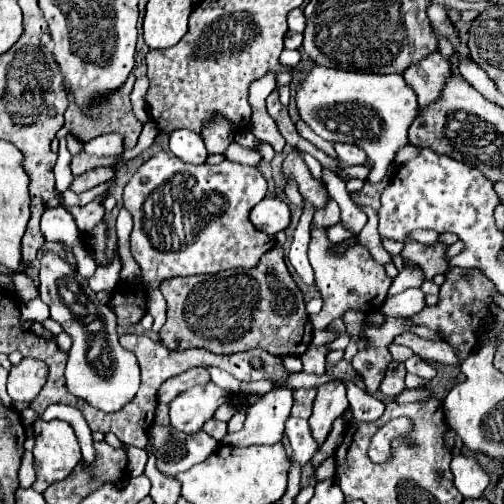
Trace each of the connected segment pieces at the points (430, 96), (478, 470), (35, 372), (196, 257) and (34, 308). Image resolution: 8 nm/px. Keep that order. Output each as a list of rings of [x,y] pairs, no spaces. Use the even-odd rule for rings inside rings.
[[[431,52],[421,62],[411,64],[411,68],[407,68],[403,78],[415,90],[419,108],[425,108],[429,102],[439,98],[449,74],[451,74],[449,62],[439,52]]]
[[[458,454],[452,458],[450,470],[454,476],[457,490],[465,498],[481,498],[489,484],[489,474],[481,468],[473,456]],[[479,486],[479,488],[477,488]]]
[[[23,358],[17,366],[11,366],[7,382],[7,392],[11,400],[31,402],[47,382],[47,374],[47,364],[37,358]]]
[[[157,152],[143,162],[123,192],[123,206],[133,216],[131,254],[141,268],[147,290],[159,288],[159,284],[173,276],[193,274],[217,274],[231,268],[255,268],[259,258],[275,246],[275,238],[259,232],[249,222],[251,208],[265,198],[267,182],[253,166],[225,162],[231,168],[219,170],[209,164],[193,166],[179,160],[171,152]]]
[[[41,298],[29,300],[29,302],[21,302],[21,314],[19,320],[21,322],[43,322],[49,318],[49,308],[41,302]]]

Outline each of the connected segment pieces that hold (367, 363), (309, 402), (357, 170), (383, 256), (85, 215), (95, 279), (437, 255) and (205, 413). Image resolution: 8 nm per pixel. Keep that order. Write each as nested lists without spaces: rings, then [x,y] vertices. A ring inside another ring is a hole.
[[[385,318],[383,324],[379,326],[367,326],[363,330],[363,336],[367,338],[367,348],[359,350],[353,360],[351,360],[351,366],[363,376],[363,382],[365,382],[365,390],[369,394],[375,394],[379,390],[379,384],[383,380],[383,374],[387,370],[387,364],[391,362],[391,354],[389,354],[389,344],[393,342],[393,338],[401,332],[415,332],[421,336],[421,338],[429,338],[429,340],[437,340],[437,334],[433,334],[429,328],[423,328],[423,326],[413,326],[411,322],[409,324],[403,324],[401,320],[393,320],[393,318]]]
[[[293,390],[293,414],[291,416],[297,416],[297,418],[309,418],[311,416],[311,406],[313,406],[313,400],[315,400],[315,394],[317,390],[307,390],[307,392],[299,392],[299,390]]]
[[[341,166],[341,170],[337,170],[337,176],[347,182],[347,178],[359,178],[359,180],[365,180],[367,174],[369,174],[371,168],[367,166]]]
[[[359,207],[367,214],[368,221],[357,236],[358,242],[365,246],[372,258],[382,265],[391,261],[390,254],[384,249],[378,233],[378,214],[372,208]]]
[[[101,194],[101,196],[97,196],[93,202],[89,202],[87,206],[73,206],[66,208],[73,214],[73,218],[75,218],[75,222],[77,222],[77,226],[79,226],[79,230],[81,232],[91,232],[93,230],[93,226],[103,218],[103,214],[105,214],[105,208],[103,208],[103,200],[105,200],[105,194]]]
[[[115,256],[109,266],[97,268],[95,274],[91,278],[87,278],[87,284],[93,292],[99,292],[99,290],[113,292],[119,284],[119,256]]]
[[[405,242],[401,256],[405,260],[419,264],[425,272],[425,278],[433,280],[435,274],[443,274],[445,268],[447,268],[445,250],[447,250],[447,246],[441,244],[441,242],[435,242],[431,246],[425,246],[425,244],[419,244],[419,242]]]
[[[213,382],[189,388],[169,404],[171,426],[181,432],[195,434],[209,418],[213,418],[213,412],[229,400],[231,392],[221,390]]]

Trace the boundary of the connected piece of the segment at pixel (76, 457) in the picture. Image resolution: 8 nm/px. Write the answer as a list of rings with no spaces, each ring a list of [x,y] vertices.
[[[37,420],[33,424],[33,430],[35,430],[35,448],[33,448],[33,468],[35,468],[35,474],[37,474],[37,480],[33,484],[33,488],[37,492],[45,492],[53,482],[59,482],[59,480],[65,480],[73,468],[79,464],[81,460],[81,448],[79,448],[79,442],[77,442],[77,436],[73,432],[73,428],[67,424],[67,422],[61,422],[61,420],[51,420],[51,422],[45,422],[45,420]]]

